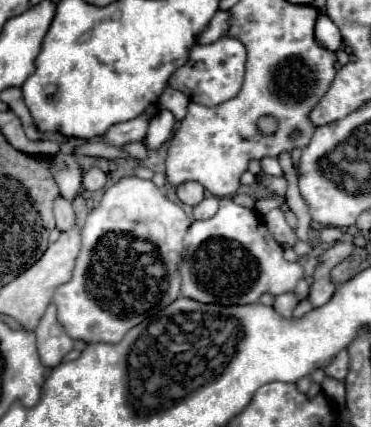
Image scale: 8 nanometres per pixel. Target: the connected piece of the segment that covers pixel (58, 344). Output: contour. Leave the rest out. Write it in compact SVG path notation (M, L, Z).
M48 305L34 333L38 337L38 353L40 353L40 361L44 367L60 365L62 359L72 351L74 341L66 335L62 325L58 323L54 305Z

